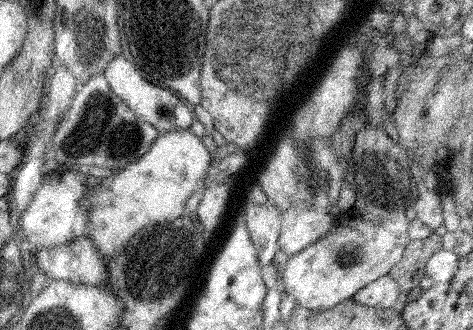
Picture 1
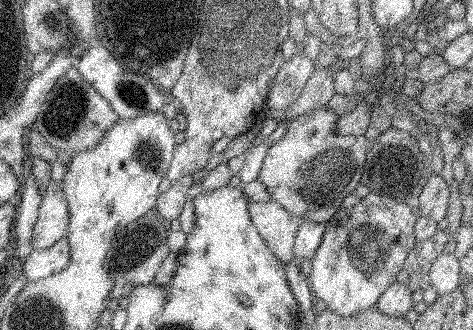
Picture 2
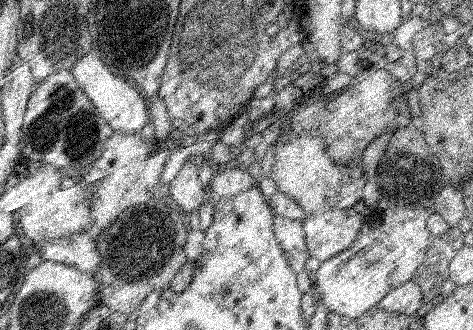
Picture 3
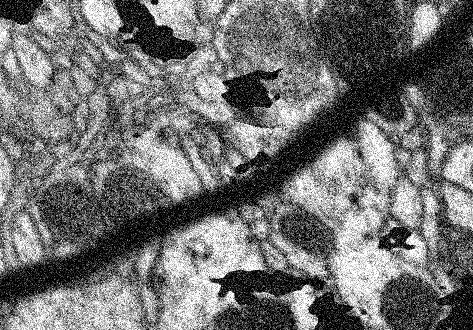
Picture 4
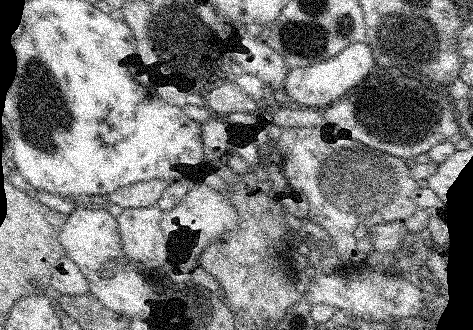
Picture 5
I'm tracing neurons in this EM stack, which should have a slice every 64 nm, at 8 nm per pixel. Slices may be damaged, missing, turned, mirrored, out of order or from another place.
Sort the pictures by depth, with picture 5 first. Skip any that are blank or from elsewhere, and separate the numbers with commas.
5, 3, 1, 2, 4

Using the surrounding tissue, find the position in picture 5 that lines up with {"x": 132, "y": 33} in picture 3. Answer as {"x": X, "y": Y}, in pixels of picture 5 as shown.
{"x": 384, "y": 112}

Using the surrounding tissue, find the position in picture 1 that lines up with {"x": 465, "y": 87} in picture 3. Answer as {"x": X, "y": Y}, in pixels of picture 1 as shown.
{"x": 449, "y": 74}

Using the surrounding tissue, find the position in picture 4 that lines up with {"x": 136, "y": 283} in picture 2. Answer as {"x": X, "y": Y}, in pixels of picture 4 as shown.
{"x": 304, "y": 266}

